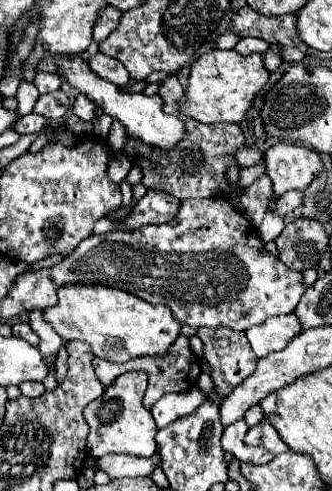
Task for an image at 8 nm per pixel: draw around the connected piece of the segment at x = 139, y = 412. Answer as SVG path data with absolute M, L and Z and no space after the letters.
M125 372L121 374L105 392L83 410L83 418L89 424L87 448L89 454L101 458L105 454L133 454L133 456L151 456L157 452L155 434L157 426L151 420L151 412L143 408L141 398L147 388L147 374L143 372Z

